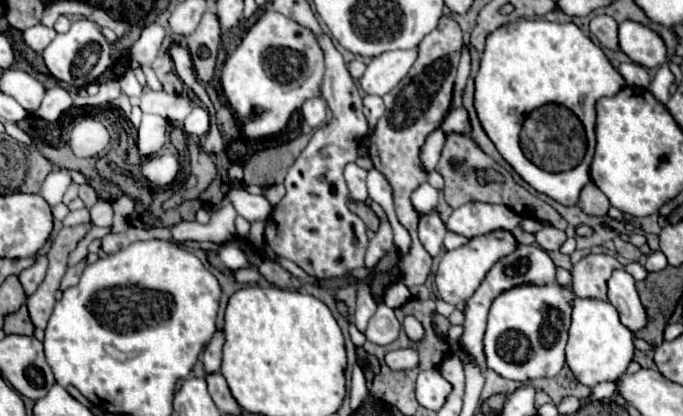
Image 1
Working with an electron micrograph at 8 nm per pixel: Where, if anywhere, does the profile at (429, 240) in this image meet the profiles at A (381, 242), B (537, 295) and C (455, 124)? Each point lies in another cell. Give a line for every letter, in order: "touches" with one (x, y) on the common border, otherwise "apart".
A: apart
B: apart
C: apart

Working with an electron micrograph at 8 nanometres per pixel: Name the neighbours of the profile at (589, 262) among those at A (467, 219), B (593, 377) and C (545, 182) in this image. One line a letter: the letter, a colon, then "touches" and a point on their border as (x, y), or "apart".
A: apart
B: touches (591, 298)
C: apart

